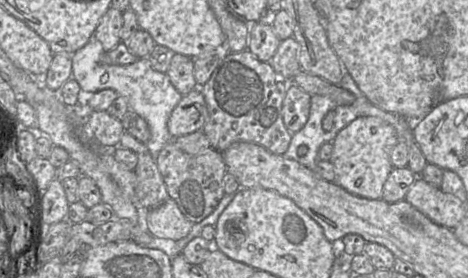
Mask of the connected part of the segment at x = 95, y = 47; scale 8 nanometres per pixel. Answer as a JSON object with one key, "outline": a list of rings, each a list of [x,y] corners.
{"outline":[[[93,34],[85,46],[72,54],[72,78],[86,93],[112,89],[119,96],[126,98],[129,108],[141,116],[149,126],[150,138],[145,145],[156,160],[164,146],[172,141],[167,123],[172,110],[183,95],[175,89],[166,73],[159,72],[152,67],[148,57],[140,58],[127,65],[108,65],[102,63],[102,56],[105,53],[102,44],[94,38]]]}

